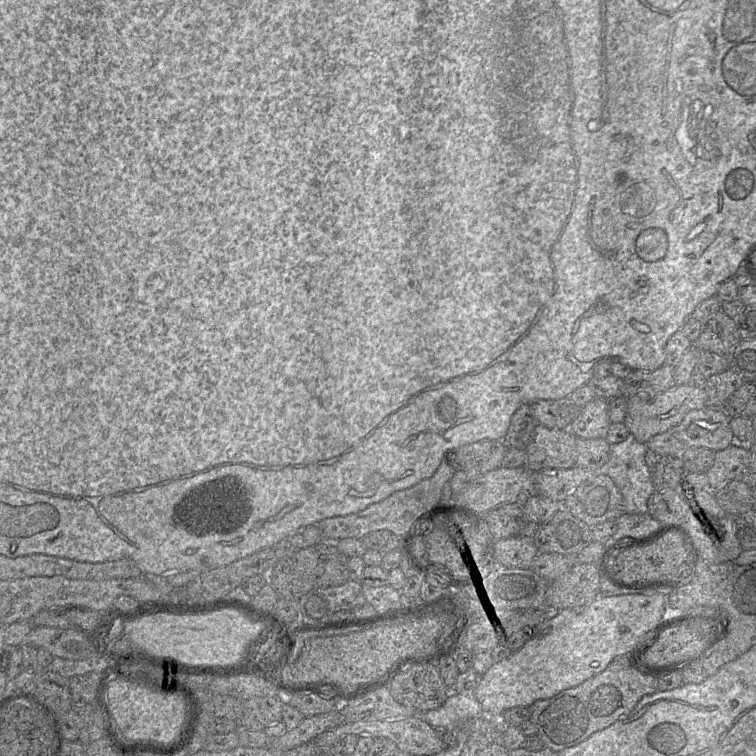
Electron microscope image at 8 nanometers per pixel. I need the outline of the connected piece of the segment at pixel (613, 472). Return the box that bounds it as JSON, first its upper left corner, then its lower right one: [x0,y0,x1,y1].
[601,434,654,513]

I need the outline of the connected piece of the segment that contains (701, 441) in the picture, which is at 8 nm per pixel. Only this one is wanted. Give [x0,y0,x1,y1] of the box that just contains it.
[669,408,735,451]

